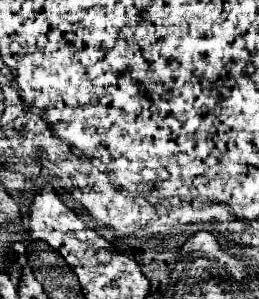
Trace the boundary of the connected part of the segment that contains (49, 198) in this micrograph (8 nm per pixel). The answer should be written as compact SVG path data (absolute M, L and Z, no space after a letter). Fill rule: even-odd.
M40 191L40 203L38 202L36 210L29 214L33 240L44 240L52 249L58 251L64 245L68 233L74 233L74 236L83 242L99 238L99 234L93 229L84 227L80 217L68 208L55 192Z

